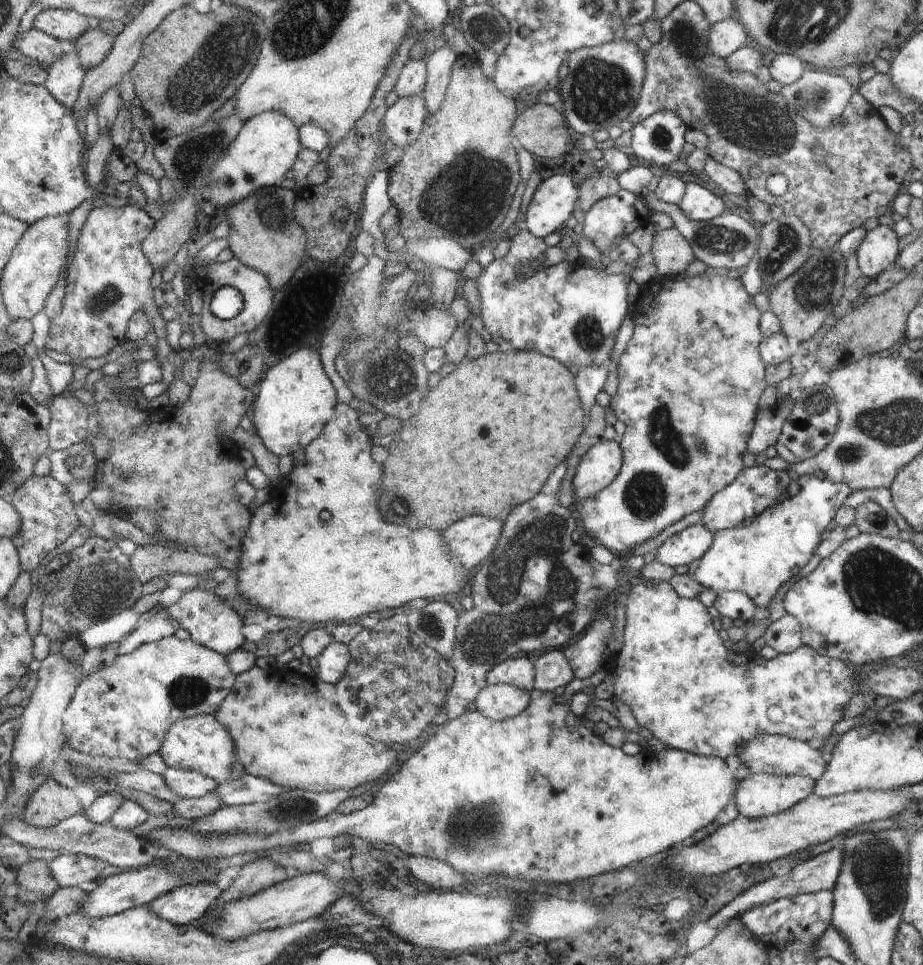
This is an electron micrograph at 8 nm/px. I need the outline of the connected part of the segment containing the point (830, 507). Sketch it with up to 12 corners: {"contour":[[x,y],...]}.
{"contour":[[803,476],[715,532],[695,579],[766,609],[852,492]]}

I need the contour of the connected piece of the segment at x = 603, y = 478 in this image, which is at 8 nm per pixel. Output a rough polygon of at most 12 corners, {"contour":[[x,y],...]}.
{"contour":[[602,438],[578,463],[573,507],[622,470],[617,442]]}

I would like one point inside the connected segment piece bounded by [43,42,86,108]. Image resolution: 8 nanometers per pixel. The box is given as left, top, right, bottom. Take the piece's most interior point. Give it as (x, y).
(65, 77)

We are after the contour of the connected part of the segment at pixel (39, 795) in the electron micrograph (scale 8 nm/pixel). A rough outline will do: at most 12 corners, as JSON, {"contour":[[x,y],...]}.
{"contour":[[48,778],[21,818],[50,828],[78,813],[74,790]]}

